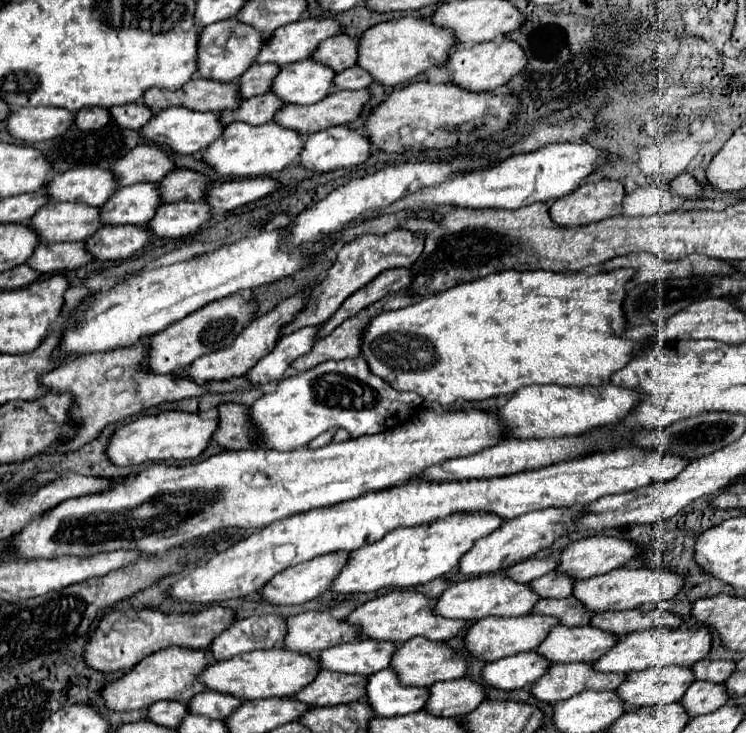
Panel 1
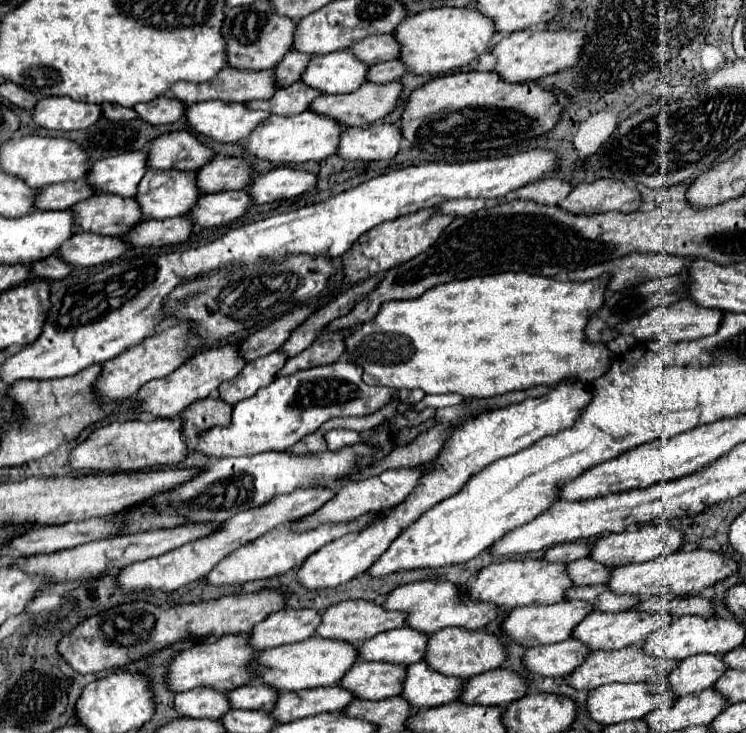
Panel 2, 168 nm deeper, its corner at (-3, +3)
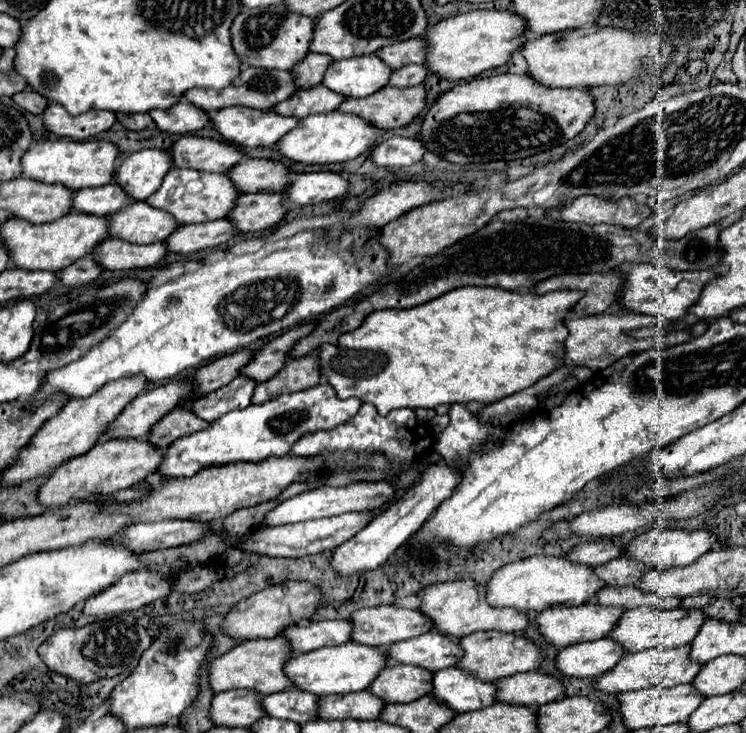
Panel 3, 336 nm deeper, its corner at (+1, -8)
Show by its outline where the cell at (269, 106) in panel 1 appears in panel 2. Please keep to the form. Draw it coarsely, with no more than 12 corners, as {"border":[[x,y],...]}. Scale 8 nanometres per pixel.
{"border":[[296,82],[276,90],[270,112],[302,114],[320,96],[320,90]]}

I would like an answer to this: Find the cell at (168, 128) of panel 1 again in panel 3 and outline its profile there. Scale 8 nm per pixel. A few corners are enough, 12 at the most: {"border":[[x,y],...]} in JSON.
{"border":[[226,107],[210,123],[224,141],[254,149],[276,145],[298,119]]}

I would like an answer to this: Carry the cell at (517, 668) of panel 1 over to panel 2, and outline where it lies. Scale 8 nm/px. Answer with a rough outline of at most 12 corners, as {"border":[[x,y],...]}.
{"border":[[576,638],[534,646],[524,666],[540,676],[568,676],[590,648]]}

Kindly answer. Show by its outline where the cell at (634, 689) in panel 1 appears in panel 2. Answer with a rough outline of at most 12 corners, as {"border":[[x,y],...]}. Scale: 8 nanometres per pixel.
{"border":[[714,654],[682,660],[666,676],[676,696],[700,692],[728,670]]}

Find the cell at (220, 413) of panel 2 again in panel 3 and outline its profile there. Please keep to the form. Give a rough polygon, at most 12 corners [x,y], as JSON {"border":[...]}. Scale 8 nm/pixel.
{"border":[[174,409],[152,427],[150,443],[166,451],[176,439],[202,431],[208,421]]}

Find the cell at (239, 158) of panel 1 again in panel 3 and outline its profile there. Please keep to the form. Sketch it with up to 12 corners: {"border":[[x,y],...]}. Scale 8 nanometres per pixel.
{"border":[[332,111],[302,119],[278,153],[304,165],[344,163],[376,129]]}

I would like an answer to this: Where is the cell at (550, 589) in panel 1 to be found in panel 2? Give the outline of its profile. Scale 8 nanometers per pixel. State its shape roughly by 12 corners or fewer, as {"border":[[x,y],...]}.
{"border":[[592,558],[568,564],[574,586],[606,584],[612,566]]}

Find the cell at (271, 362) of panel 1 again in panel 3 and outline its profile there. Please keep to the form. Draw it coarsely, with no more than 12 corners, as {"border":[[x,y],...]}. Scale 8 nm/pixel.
{"border":[[254,379],[232,383],[196,399],[192,411],[212,423],[232,409],[248,407]]}

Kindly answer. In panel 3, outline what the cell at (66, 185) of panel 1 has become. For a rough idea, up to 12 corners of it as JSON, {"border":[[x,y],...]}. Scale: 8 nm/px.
{"border":[[144,149],[116,167],[136,201],[148,199],[172,167],[168,151]]}

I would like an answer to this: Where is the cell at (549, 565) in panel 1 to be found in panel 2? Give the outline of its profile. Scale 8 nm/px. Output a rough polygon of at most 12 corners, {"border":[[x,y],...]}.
{"border":[[568,542],[548,548],[548,562],[570,564],[590,556],[590,544]]}

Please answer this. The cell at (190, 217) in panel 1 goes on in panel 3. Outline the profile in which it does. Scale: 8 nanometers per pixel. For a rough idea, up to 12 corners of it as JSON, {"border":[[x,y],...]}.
{"border":[[282,193],[240,195],[226,215],[238,231],[264,231],[282,215]]}

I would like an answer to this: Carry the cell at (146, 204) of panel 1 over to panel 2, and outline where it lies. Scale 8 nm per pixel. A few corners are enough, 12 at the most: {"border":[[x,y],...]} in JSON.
{"border":[[148,170],[146,218],[186,216],[204,196],[196,172]]}

